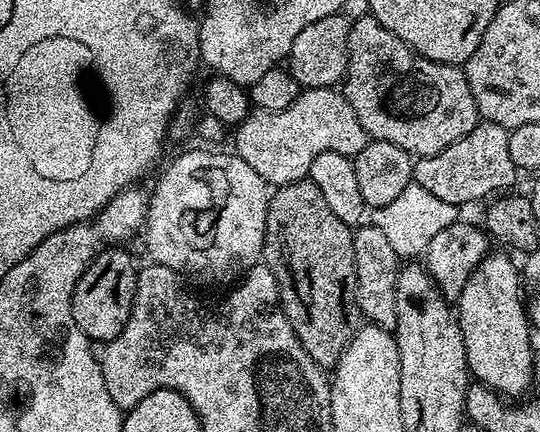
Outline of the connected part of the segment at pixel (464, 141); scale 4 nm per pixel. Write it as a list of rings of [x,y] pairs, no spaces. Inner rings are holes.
[[[477,122],[470,133],[446,145],[446,149],[417,158],[414,163],[414,182],[426,189],[426,193],[434,193],[438,201],[452,203],[458,209],[463,203],[487,200],[491,191],[510,186],[518,176],[514,161],[510,161],[508,133],[509,128],[497,123]]]

